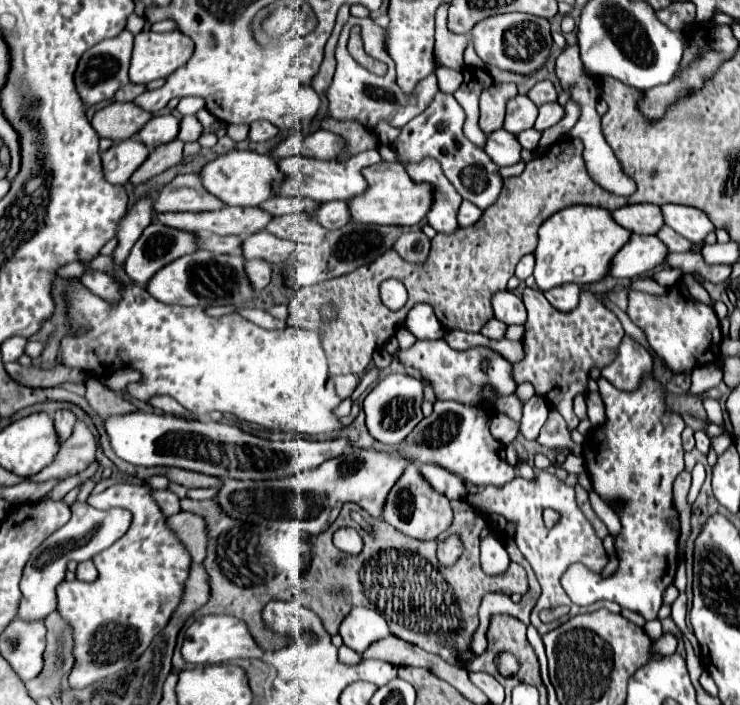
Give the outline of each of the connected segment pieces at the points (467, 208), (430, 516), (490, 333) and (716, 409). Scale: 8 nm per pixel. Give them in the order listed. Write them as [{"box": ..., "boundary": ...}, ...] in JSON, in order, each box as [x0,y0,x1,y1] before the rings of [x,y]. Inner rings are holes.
[{"box":[458,201,482,227],"boundary":[[[462,201],[460,211],[458,211],[458,223],[460,223],[460,227],[470,227],[470,225],[478,223],[480,217],[482,217],[482,209],[480,207],[476,207],[470,201]]]},{"box":[384,465,452,541],"boundary":[[[410,465],[404,475],[398,479],[394,489],[390,491],[390,499],[386,501],[384,519],[394,525],[404,535],[410,535],[420,541],[436,539],[440,533],[444,533],[452,523],[452,507],[450,499],[438,491],[434,491],[418,473],[414,465]]]},{"box":[480,319,508,341],"boundary":[[[490,319],[490,323],[486,323],[486,327],[480,333],[486,335],[486,337],[490,337],[490,339],[494,339],[494,341],[498,341],[498,339],[504,339],[506,329],[508,329],[506,323],[502,323],[498,319]]]},{"box":[702,399,724,426],"boundary":[[[706,399],[702,402],[706,411],[709,421],[717,424],[718,426],[724,426],[723,410],[718,400]]]}]

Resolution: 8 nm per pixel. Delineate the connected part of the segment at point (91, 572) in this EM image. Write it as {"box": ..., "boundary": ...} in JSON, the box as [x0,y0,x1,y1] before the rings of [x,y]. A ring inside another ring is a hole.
{"box":[76,561,98,581],"boundary":[[[88,561],[88,563],[78,563],[78,569],[76,569],[76,579],[80,579],[80,581],[94,581],[98,577],[98,571],[96,571],[96,567]]]}

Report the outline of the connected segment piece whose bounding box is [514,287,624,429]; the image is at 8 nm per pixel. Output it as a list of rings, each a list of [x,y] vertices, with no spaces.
[[[526,287],[522,299],[528,309],[528,321],[524,323],[524,327],[526,327],[526,333],[524,333],[526,357],[524,357],[524,361],[514,363],[514,379],[516,379],[516,383],[530,381],[536,389],[536,395],[544,397],[552,409],[558,409],[562,413],[562,417],[568,421],[568,427],[574,429],[580,419],[572,411],[572,399],[576,393],[586,391],[590,367],[604,367],[606,363],[610,363],[620,339],[624,337],[624,329],[622,329],[618,317],[608,307],[604,307],[600,301],[596,301],[596,297],[590,291],[580,293],[580,305],[570,313],[562,313],[562,311],[554,309],[548,303],[548,299],[544,297],[544,293],[538,289]]]

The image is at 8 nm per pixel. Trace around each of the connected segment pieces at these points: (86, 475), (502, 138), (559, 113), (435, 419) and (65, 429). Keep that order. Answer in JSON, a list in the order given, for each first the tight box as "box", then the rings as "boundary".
[{"box":[45,461,99,500],"boundary":[[[97,461],[93,462],[86,470],[80,474],[69,477],[66,480],[60,482],[56,487],[54,487],[54,489],[52,489],[52,491],[50,491],[50,493],[46,494],[45,497],[54,500],[63,499],[63,497],[65,497],[65,495],[73,488],[77,487],[79,483],[90,479],[97,471],[98,467],[99,463]]]},{"box":[484,129,522,167],"boundary":[[[498,129],[488,135],[488,143],[486,143],[484,151],[490,155],[490,159],[494,163],[498,163],[500,167],[508,167],[508,165],[516,165],[520,161],[522,145],[520,145],[518,137],[512,135],[510,131]]]},{"box":[534,101,564,131],"boundary":[[[554,101],[554,103],[544,103],[544,105],[540,105],[540,115],[538,115],[538,119],[536,119],[534,129],[544,131],[544,129],[556,125],[562,117],[564,117],[564,107],[562,107],[558,101]]]},{"box":[400,401,516,487],"boundary":[[[436,401],[430,417],[424,417],[422,423],[406,437],[400,455],[414,459],[416,463],[436,463],[454,471],[466,483],[486,487],[486,485],[506,485],[516,477],[514,467],[506,461],[506,447],[496,441],[490,433],[492,417],[474,405],[464,405],[456,401]]]},{"box":[54,409,76,441],"boundary":[[[58,409],[54,413],[54,423],[56,423],[58,431],[60,431],[60,439],[64,441],[66,437],[72,435],[72,427],[76,423],[76,415],[70,409]]]}]

